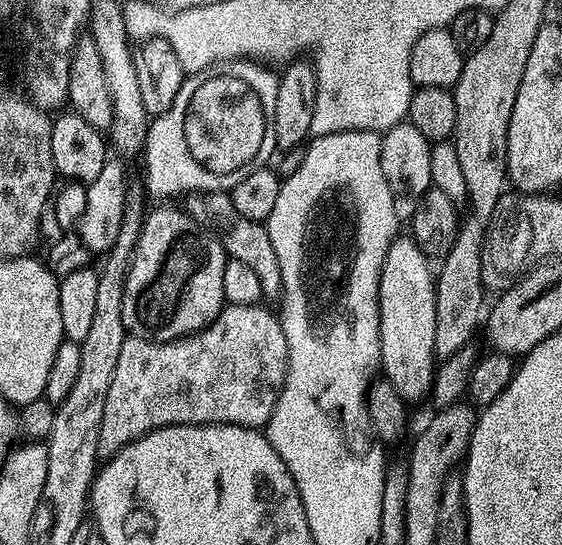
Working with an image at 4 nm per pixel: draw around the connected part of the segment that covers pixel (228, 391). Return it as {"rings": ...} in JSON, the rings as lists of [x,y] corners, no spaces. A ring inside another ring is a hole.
{"rings":[[[234,305],[225,306],[220,316],[200,331],[193,335],[185,335],[183,339],[172,339],[168,343],[158,343],[150,339],[137,339],[126,337],[122,341],[122,349],[118,356],[118,365],[114,365],[114,378],[110,380],[110,389],[106,393],[106,409],[102,409],[102,429],[98,437],[97,456],[111,457],[123,449],[126,444],[133,443],[143,435],[151,431],[157,431],[163,427],[177,427],[178,425],[206,425],[207,423],[229,423],[239,427],[255,427],[257,429],[267,428],[270,417],[274,413],[274,405],[278,401],[280,391],[284,388],[284,378],[288,368],[288,346],[286,337],[280,328],[280,320],[275,314],[264,308],[264,305]]]}

